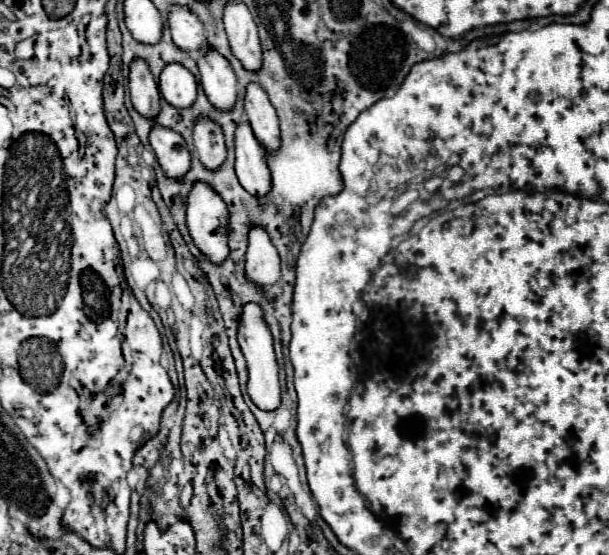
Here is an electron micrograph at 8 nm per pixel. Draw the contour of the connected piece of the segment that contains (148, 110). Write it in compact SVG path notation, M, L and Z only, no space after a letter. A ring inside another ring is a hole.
M135 57L129 65L129 93L133 107L141 115L155 117L159 113L159 87L147 61L143 61L141 57Z

